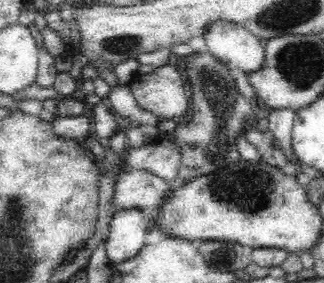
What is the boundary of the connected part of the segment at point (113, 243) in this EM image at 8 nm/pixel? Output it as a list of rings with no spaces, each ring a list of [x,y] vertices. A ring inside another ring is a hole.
[[[139,208],[115,212],[110,221],[110,234],[105,240],[108,262],[113,266],[134,258],[145,245],[153,224],[152,217],[141,213]]]

